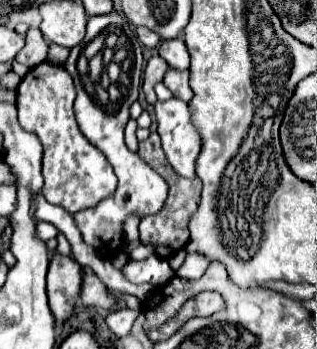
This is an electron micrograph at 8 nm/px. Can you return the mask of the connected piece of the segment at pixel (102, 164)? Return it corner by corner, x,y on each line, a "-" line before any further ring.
39,64
31,68
17,88
19,122
25,130
35,132
43,144
43,196
49,204
57,204
75,214
99,200
111,196
117,188
117,176
113,174
107,158
81,136
73,114
75,88
69,72
63,66

